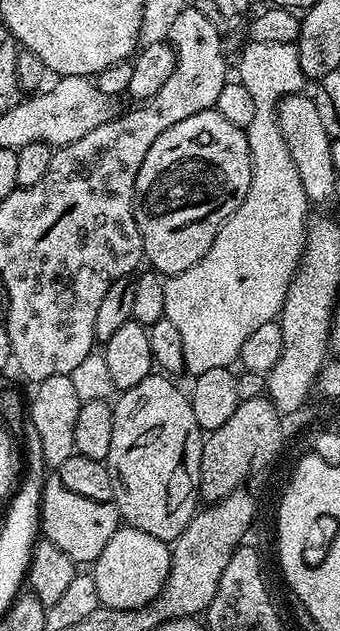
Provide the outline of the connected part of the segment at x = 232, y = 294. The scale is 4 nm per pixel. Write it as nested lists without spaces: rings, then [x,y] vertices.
[[[278,41],[249,42],[247,46],[240,55],[238,81],[254,99],[254,117],[246,128],[252,158],[250,189],[246,189],[242,205],[238,205],[238,209],[234,209],[234,213],[230,213],[228,220],[220,226],[208,252],[194,265],[190,265],[190,269],[171,276],[164,285],[164,318],[174,321],[182,336],[184,371],[192,377],[206,373],[206,369],[231,368],[240,358],[246,337],[279,316],[290,281],[296,276],[300,260],[304,257],[304,242],[308,236],[310,204],[276,120],[276,108],[280,106],[280,100],[286,95],[299,92],[303,88],[300,86],[306,83],[302,65],[298,61],[298,49],[295,43]]]

